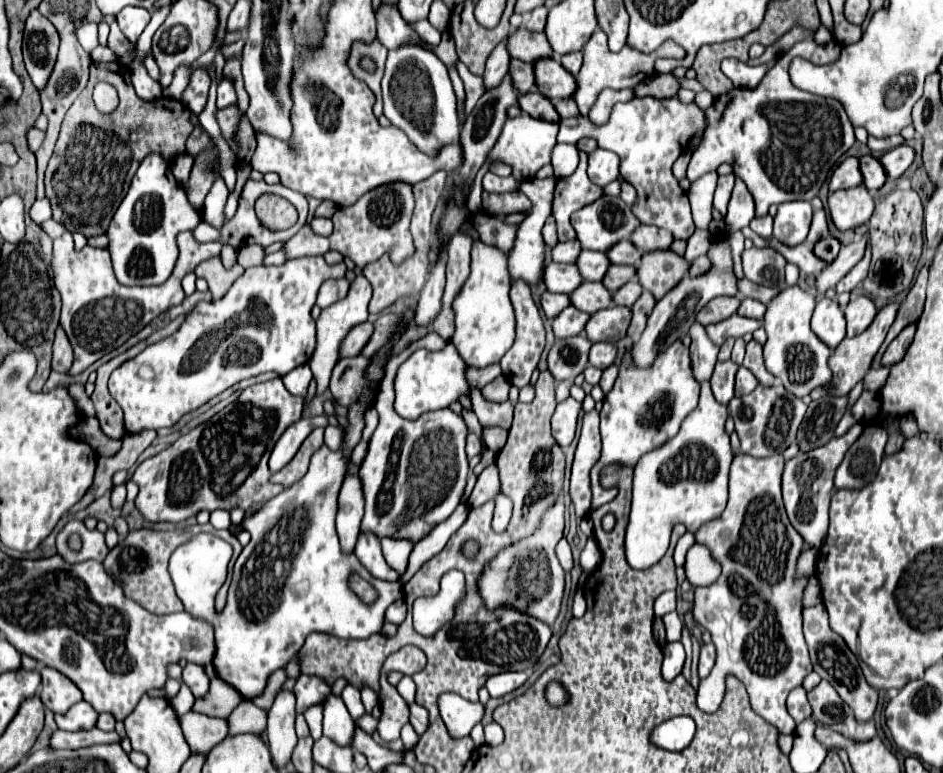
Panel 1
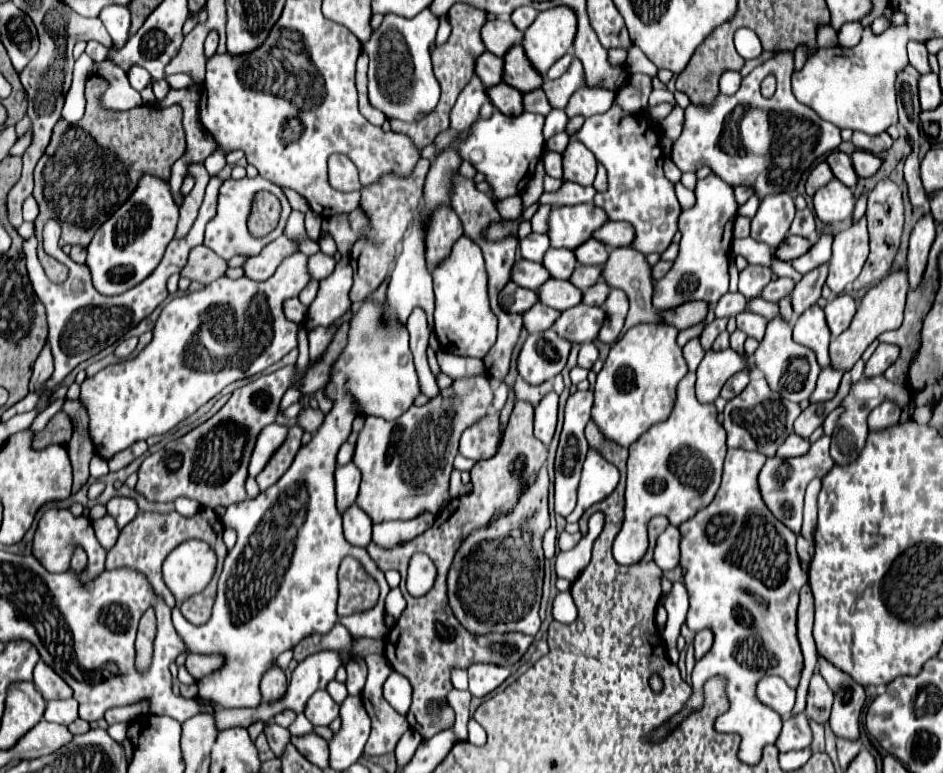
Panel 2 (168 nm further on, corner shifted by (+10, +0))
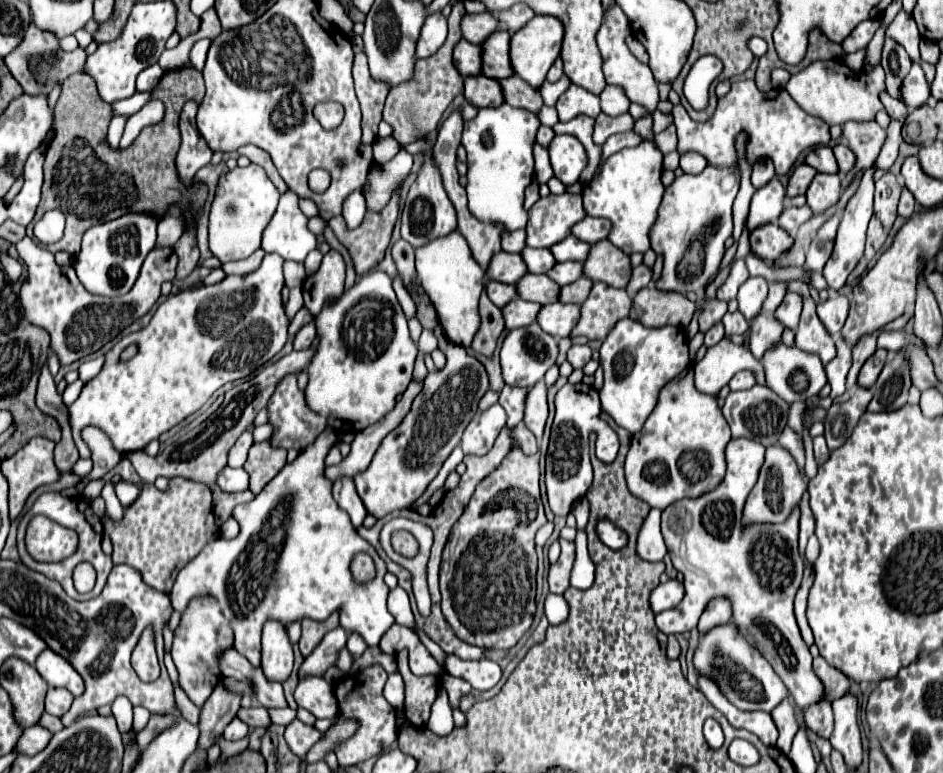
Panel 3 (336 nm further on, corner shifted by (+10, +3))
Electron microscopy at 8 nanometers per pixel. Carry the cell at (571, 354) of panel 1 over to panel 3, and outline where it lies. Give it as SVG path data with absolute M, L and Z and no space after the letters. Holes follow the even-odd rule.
M537 322L525 326L525 328L515 328L509 330L503 346L501 346L501 368L503 368L503 380L509 386L517 388L529 388L535 382L539 382L545 372L555 364L557 360L557 342L553 336L543 332Z

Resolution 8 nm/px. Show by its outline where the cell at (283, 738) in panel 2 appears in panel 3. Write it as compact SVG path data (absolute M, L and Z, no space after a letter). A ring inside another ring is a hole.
M251 706L251 708L239 708L239 712L237 712L237 718L239 720L243 720L247 726L263 726L263 728L267 728L269 724L271 724L271 720L269 720L269 714L267 714L267 710L263 708L263 706Z

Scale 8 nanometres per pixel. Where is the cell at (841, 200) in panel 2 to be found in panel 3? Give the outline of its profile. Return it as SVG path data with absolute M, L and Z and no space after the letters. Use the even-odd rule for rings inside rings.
M815 174L807 188L807 204L815 214L835 206L841 196L841 180L837 174Z

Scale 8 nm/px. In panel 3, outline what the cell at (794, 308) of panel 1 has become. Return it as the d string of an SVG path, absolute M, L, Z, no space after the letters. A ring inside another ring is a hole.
M779 344L777 348L769 350L765 358L761 360L765 368L765 378L767 386L779 394L785 402L795 402L795 400L809 400L821 392L821 388L827 384L827 376L823 370L823 364L815 354L807 354L799 348L789 348L785 344Z

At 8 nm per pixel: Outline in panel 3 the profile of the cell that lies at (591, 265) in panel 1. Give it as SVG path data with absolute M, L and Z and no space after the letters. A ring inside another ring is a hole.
M525 248L521 252L521 258L527 270L533 274L545 274L555 264L555 258L551 258L551 252L547 248Z

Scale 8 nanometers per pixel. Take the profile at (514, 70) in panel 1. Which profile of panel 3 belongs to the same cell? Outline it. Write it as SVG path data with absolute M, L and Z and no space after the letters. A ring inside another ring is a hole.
M461 38L453 48L453 58L455 58L455 68L459 70L461 76L479 74L479 46Z

